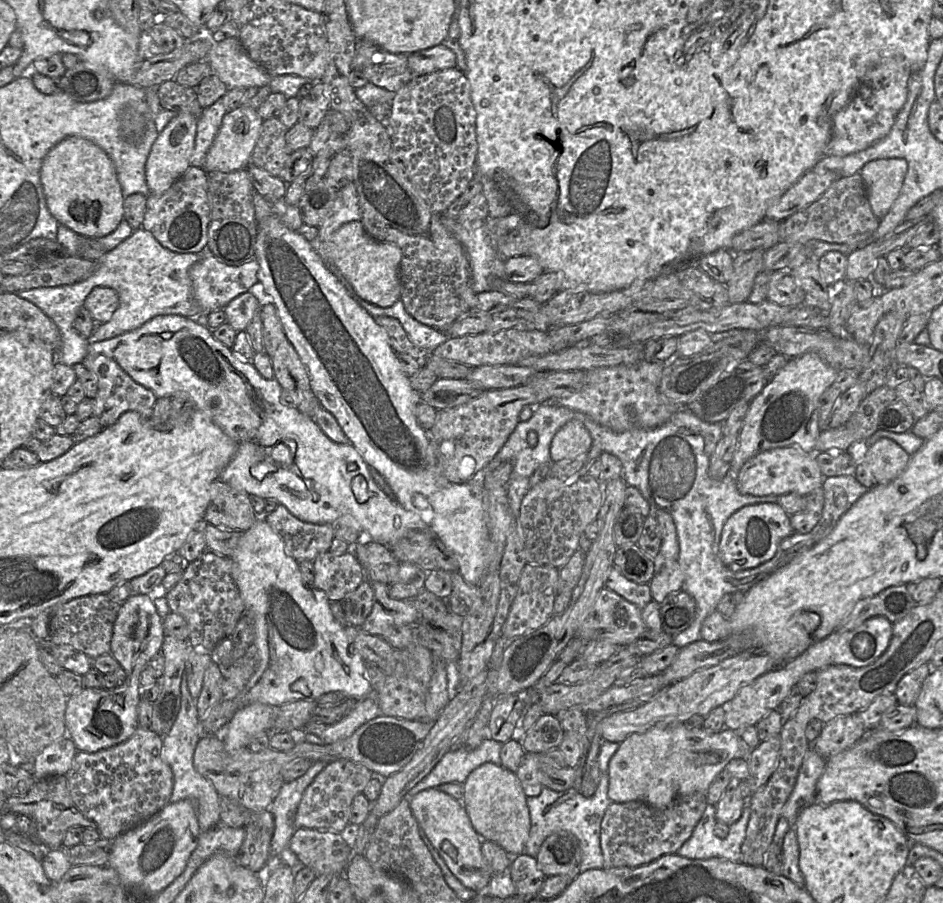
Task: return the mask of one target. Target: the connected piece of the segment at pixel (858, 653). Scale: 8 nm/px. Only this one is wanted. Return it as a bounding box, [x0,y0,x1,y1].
[722,616,893,731]

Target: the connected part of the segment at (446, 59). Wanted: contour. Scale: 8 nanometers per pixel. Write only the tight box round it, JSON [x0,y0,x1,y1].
[408,44,456,76]

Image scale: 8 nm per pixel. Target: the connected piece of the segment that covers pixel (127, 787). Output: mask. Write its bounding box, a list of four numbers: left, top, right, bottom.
[65,727,173,839]

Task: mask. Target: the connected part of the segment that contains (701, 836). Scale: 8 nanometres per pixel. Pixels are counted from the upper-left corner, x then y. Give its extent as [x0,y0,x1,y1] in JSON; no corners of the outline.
[677,800,750,863]

